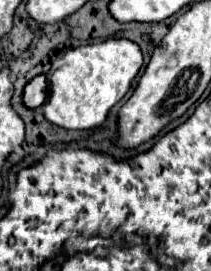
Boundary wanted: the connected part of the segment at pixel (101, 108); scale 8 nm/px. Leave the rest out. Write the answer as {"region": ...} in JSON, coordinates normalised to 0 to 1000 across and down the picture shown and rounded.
{"region":[[[531,140],[502,155],[341,177],[246,229],[227,303],[209,273],[180,273],[123,310],[114,384],[133,399],[180,399],[209,384],[199,391],[209,435],[284,472],[322,480],[455,472],[502,443],[512,406],[597,354],[664,244],[673,244],[673,185],[645,155],[607,140]]]}

